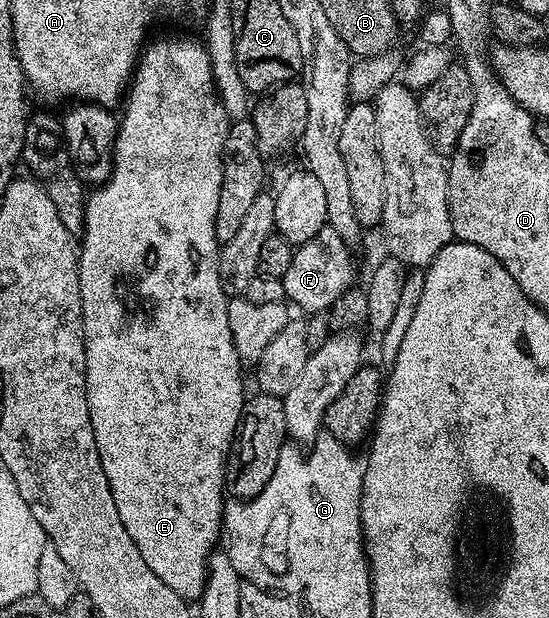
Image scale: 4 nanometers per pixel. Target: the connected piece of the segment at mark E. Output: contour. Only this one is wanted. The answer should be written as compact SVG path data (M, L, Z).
M169 35L166 39L157 39L148 44L141 52L141 58L137 64L137 70L133 73L133 82L124 100L125 116L122 114L119 119L117 129L117 145L113 153L113 173L106 183L100 184L97 191L88 196L85 204L85 229L83 238L79 243L79 258L77 268L79 269L79 293L81 294L81 324L85 330L85 388L87 389L87 405L91 413L91 429L95 433L95 445L99 449L99 461L103 473L107 473L107 485L111 485L111 497L115 497L115 509L119 509L119 521L123 521L123 529L135 541L143 561L147 561L147 569L163 581L163 585L171 585L179 597L186 601L200 600L205 579L209 576L209 557L218 546L217 538L220 540L223 535L223 516L225 504L227 502L227 492L225 489L225 458L229 456L229 448L233 446L233 437L237 434L237 426L241 424L241 411L245 407L247 390L245 391L245 379L241 376L243 364L239 353L235 349L235 341L231 337L231 321L229 320L229 299L225 286L221 284L221 274L219 273L219 257L221 249L215 237L215 213L219 209L219 189L223 185L223 169L221 168L221 154L225 139L229 136L229 124L231 122L229 114L223 109L223 105L217 96L217 86L213 83L213 69L211 67L211 57L209 49L200 38L192 39L189 35Z

